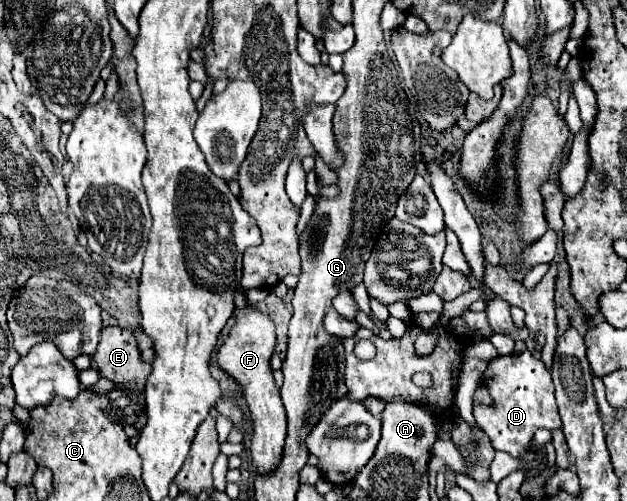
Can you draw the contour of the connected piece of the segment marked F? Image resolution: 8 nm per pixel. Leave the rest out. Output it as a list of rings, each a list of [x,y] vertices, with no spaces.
[[[238,285],[236,325],[232,327],[224,345],[218,349],[218,367],[236,379],[248,403],[248,411],[252,417],[250,457],[256,477],[270,475],[278,467],[286,439],[286,413],[282,407],[280,389],[274,385],[274,377],[270,371],[270,357],[274,353],[274,343],[276,343],[276,327],[272,319],[266,313],[252,309]]]

